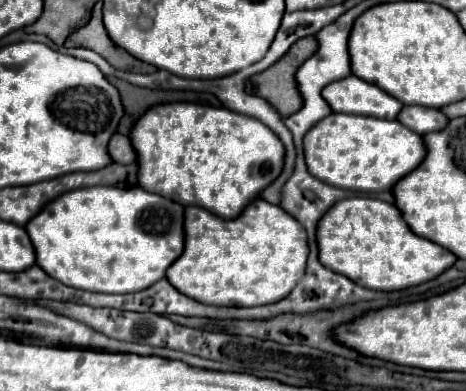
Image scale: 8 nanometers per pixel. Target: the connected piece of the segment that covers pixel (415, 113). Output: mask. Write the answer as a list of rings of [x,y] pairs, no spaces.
[[[403,107],[397,115],[397,121],[405,127],[411,127],[411,131],[417,131],[419,135],[441,131],[447,125],[447,117],[439,109],[431,107]]]

